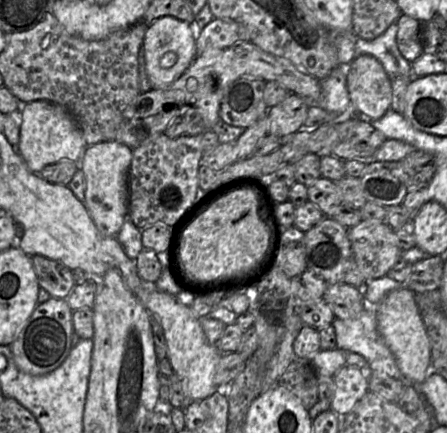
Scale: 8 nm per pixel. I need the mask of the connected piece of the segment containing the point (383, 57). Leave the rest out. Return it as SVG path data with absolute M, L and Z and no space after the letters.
M394 22L373 40L358 38L355 44L355 57L360 55L375 57L391 80L396 77L413 79L412 63L406 60L398 49L397 31L398 25Z

